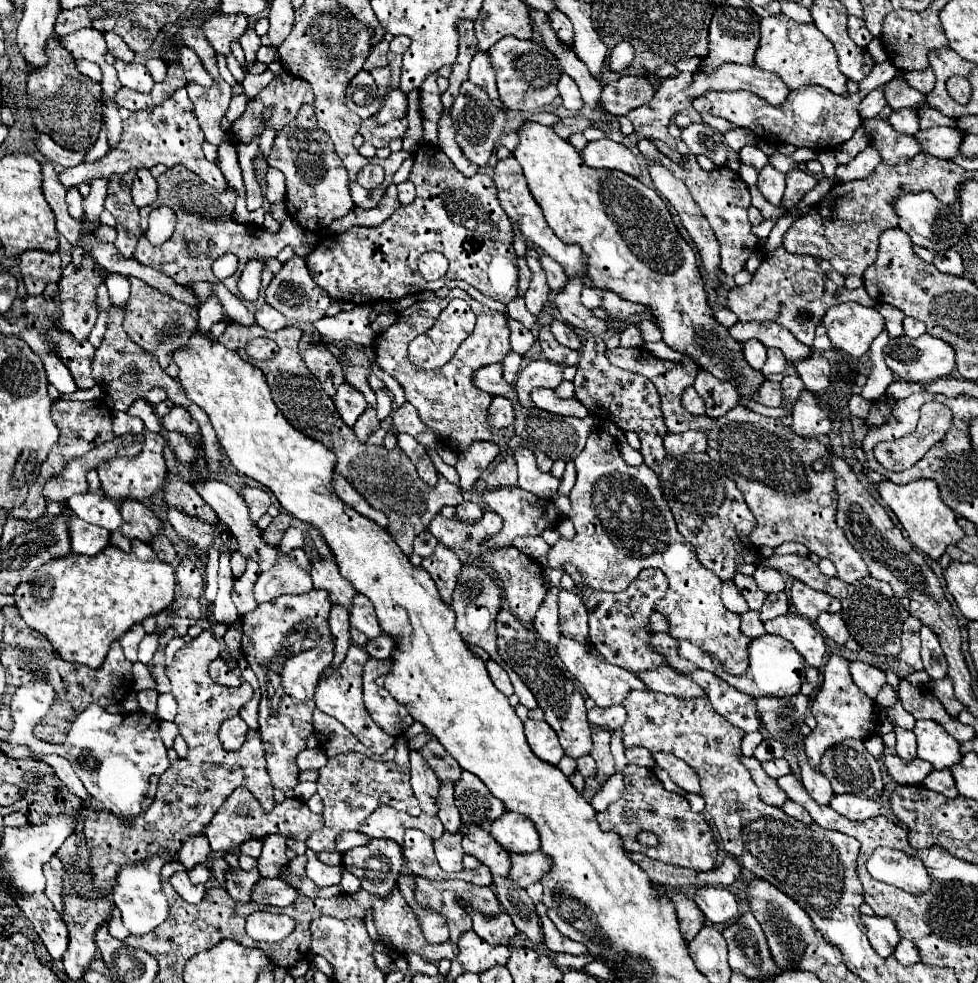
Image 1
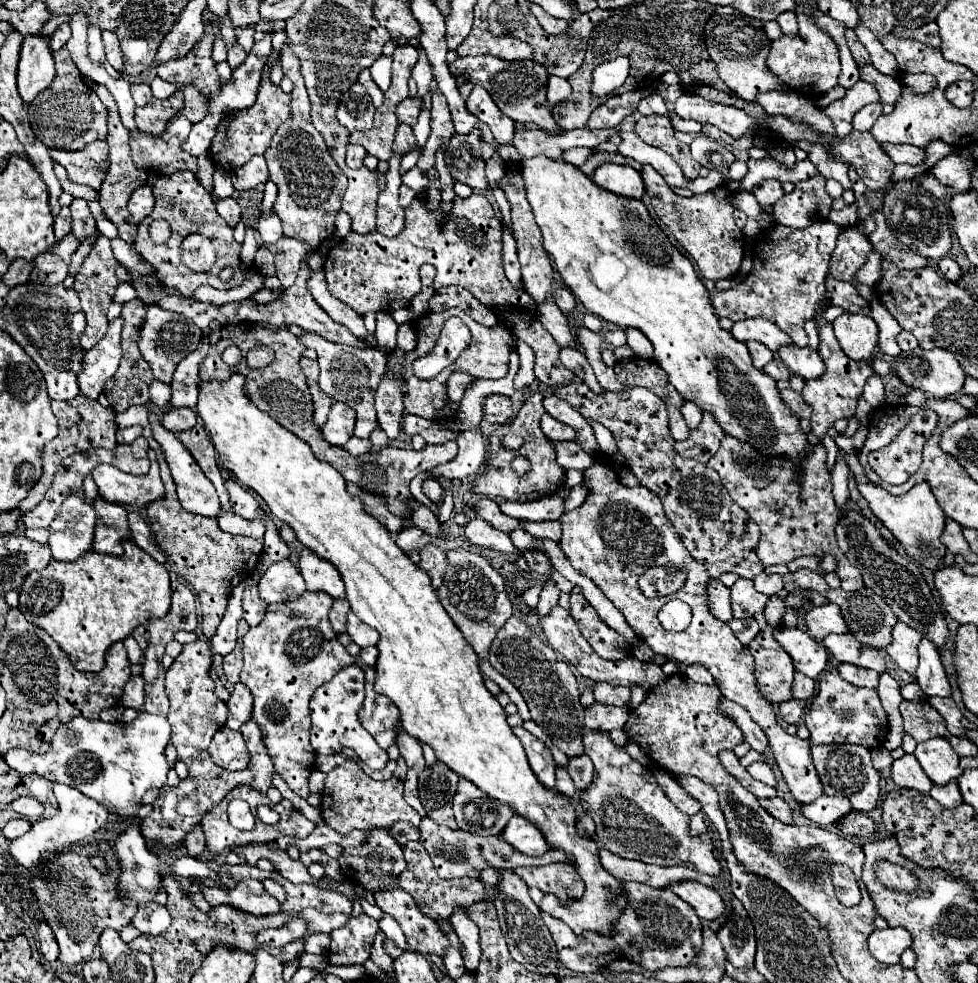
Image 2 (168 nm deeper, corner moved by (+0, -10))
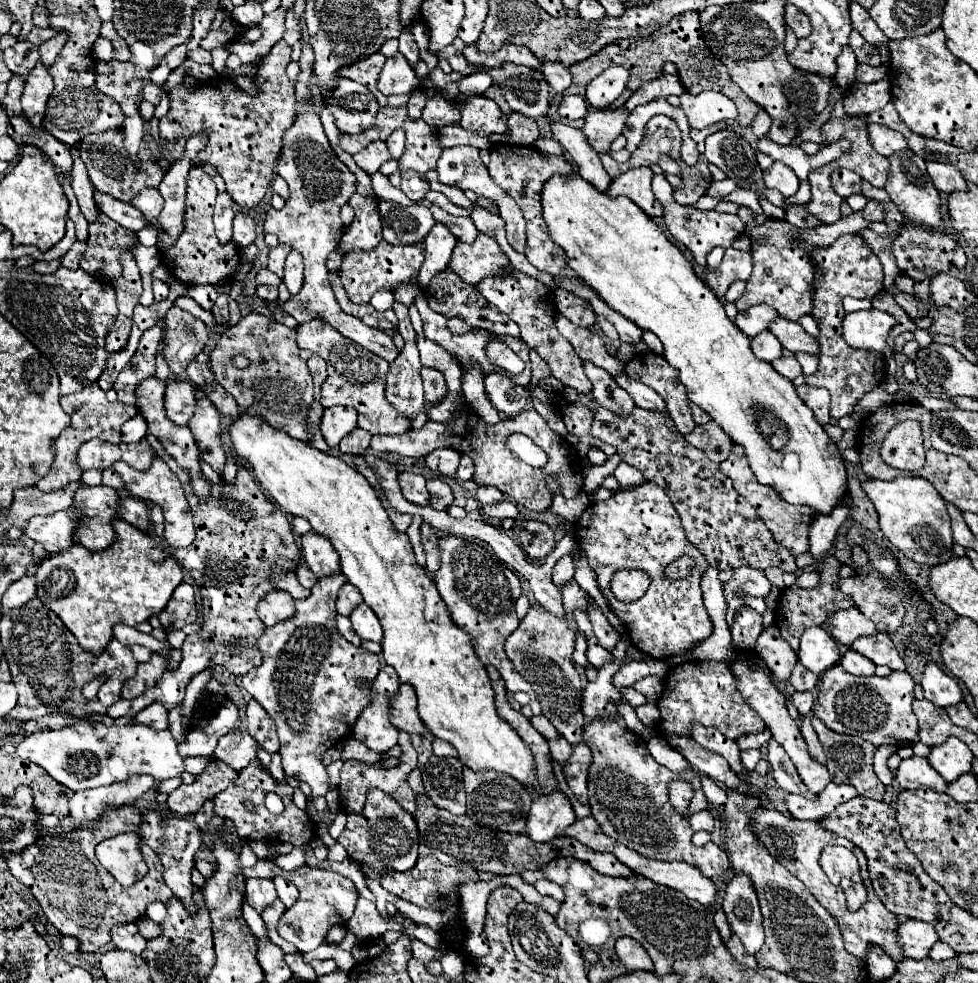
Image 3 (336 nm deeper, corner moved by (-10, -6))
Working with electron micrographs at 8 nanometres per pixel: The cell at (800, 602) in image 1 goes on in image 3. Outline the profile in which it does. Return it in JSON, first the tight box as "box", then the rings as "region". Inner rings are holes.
{"box":[828,607,878,647],"region":[[[856,607],[834,613],[828,621],[828,631],[838,643],[846,647],[850,647],[858,637],[868,637],[878,633],[876,625],[870,619],[866,619]]]}

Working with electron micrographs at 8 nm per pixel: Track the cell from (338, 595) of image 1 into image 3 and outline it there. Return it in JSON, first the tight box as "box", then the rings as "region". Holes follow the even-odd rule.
{"box":[300,531,340,577],"region":[[[310,531],[300,537],[300,543],[302,543],[304,561],[316,573],[316,577],[326,577],[330,573],[340,571],[338,553],[330,545],[328,537]]]}

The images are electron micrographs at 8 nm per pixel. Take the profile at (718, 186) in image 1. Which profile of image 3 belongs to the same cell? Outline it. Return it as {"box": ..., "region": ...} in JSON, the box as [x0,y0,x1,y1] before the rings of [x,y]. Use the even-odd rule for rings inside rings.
{"box":[652,175,744,265],"region":[[[654,175],[652,179],[652,191],[656,195],[656,199],[664,205],[664,223],[668,227],[668,231],[672,233],[672,237],[682,243],[694,257],[694,261],[698,265],[706,265],[706,255],[714,249],[714,247],[724,247],[728,249],[730,243],[744,233],[744,223],[740,221],[738,215],[728,215],[728,213],[716,213],[716,211],[698,211],[690,205],[678,205],[672,197],[674,189],[670,187],[670,183],[662,177],[662,175]]]}

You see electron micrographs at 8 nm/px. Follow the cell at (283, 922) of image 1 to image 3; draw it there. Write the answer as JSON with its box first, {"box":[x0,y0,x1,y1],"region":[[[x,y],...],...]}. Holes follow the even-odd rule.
{"box":[242,859,358,953],"region":[[[260,859],[254,867],[248,867],[242,871],[246,879],[250,878],[268,878],[273,879],[276,876],[290,879],[298,891],[300,897],[296,901],[296,905],[292,905],[292,909],[286,909],[280,923],[278,923],[278,935],[286,941],[290,941],[300,953],[308,953],[312,949],[316,949],[316,945],[320,945],[328,933],[328,929],[332,925],[346,925],[348,919],[354,913],[354,905],[358,901],[358,891],[354,887],[354,883],[346,877],[342,877],[340,873],[332,873],[332,871],[320,871],[314,867],[300,867],[296,871],[284,871],[280,867],[276,867],[274,861],[264,861]]]}

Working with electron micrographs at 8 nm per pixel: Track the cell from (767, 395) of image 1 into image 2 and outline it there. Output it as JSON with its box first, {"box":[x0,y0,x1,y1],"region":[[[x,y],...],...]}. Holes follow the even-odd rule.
{"box":[780,389,810,419],"region":[[[784,389],[784,391],[780,391],[780,397],[782,397],[782,401],[786,403],[786,407],[796,415],[796,417],[804,417],[804,419],[808,419],[810,417],[810,407],[802,401],[802,395],[800,393],[796,393],[796,391],[792,391],[792,389]]]}

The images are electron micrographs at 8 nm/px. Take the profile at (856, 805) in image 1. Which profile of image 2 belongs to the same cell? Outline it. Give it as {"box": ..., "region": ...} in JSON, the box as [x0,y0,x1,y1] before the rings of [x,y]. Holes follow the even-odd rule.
{"box":[802,795,854,825],"region":[[[822,795],[810,805],[802,805],[802,813],[818,825],[828,825],[834,821],[840,821],[852,809],[854,807],[850,805],[850,801],[846,801],[846,797],[830,797],[830,795]]]}

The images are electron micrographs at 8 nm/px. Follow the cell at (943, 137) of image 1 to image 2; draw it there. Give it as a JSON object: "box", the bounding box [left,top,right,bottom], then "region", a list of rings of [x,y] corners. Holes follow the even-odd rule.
{"box":[882,145,926,165],"region":[[[882,145],[884,151],[890,155],[894,163],[906,163],[906,165],[922,165],[926,161],[924,149],[916,149],[916,145]]]}

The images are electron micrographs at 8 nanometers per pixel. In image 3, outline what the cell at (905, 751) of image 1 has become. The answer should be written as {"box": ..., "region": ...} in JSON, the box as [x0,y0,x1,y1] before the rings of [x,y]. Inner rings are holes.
{"box":[896,755,948,793],"region":[[[916,755],[900,761],[900,765],[896,769],[896,779],[902,785],[902,789],[928,787],[928,789],[934,789],[938,793],[944,793],[948,787],[948,783],[932,769],[928,759],[922,759]]]}

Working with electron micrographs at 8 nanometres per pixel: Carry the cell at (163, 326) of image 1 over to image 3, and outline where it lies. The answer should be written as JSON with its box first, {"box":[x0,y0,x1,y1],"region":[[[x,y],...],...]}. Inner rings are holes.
{"box":[164,307,208,375],"region":[[[170,307],[170,311],[166,313],[166,323],[168,333],[164,357],[172,373],[180,375],[188,367],[188,363],[204,349],[208,341],[208,329],[192,313],[178,307]]]}

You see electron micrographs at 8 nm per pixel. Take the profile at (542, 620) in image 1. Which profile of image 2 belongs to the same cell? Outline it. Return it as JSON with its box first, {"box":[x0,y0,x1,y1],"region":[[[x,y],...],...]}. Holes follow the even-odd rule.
{"box":[536,583,560,619],"region":[[[546,583],[542,593],[540,593],[540,603],[536,607],[536,615],[538,619],[544,619],[550,615],[550,611],[558,605],[558,595],[560,595],[560,589],[552,583]]]}

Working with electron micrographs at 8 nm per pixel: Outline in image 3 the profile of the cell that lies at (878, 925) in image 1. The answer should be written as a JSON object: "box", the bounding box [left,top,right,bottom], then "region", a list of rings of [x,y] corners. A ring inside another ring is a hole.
{"box":[898,919,938,959],"region":[[[908,919],[900,925],[898,935],[904,945],[904,957],[912,959],[926,959],[932,945],[938,941],[938,933],[932,925],[926,925],[918,919]]]}

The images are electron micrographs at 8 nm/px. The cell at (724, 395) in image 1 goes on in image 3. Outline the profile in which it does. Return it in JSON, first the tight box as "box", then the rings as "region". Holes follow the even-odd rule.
{"box":[684,421,732,463],"region":[[[708,421],[704,425],[696,425],[694,431],[690,431],[684,437],[690,445],[704,451],[706,457],[714,463],[726,461],[732,451],[732,441],[728,441],[728,435],[714,421]]]}

